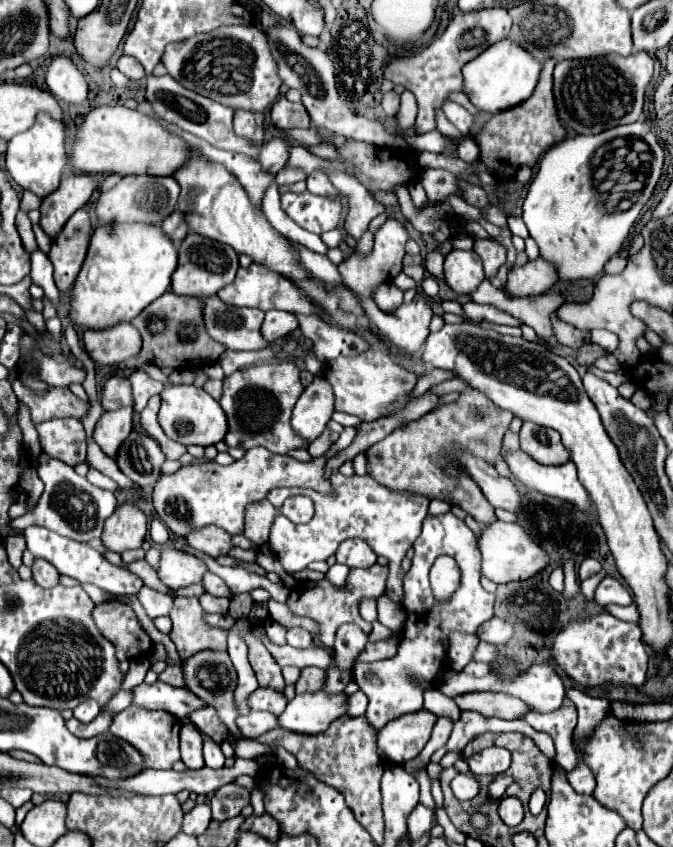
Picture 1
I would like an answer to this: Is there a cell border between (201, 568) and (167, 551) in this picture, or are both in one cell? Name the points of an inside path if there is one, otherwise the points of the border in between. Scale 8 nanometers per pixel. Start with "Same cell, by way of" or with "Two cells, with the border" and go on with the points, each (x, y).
Same cell, by way of (183, 560)

